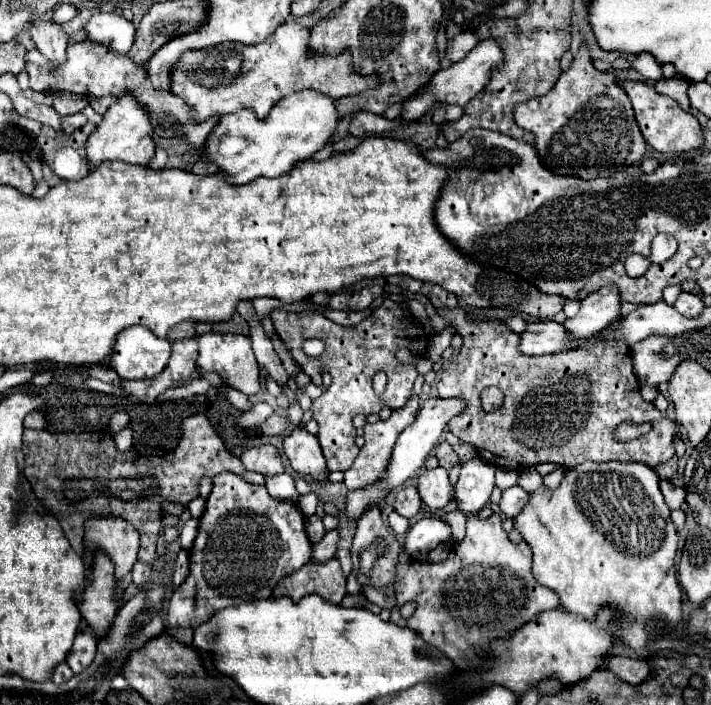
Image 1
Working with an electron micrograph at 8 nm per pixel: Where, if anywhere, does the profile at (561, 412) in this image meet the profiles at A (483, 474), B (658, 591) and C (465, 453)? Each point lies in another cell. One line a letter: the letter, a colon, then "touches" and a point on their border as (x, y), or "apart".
A: touches (486, 460)
B: touches (615, 460)
C: touches (463, 441)

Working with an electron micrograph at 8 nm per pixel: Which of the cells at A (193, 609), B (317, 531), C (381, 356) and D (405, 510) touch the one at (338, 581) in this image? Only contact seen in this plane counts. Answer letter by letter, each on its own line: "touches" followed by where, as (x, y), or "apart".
A: touches (293, 572)
B: apart
C: apart
D: apart

